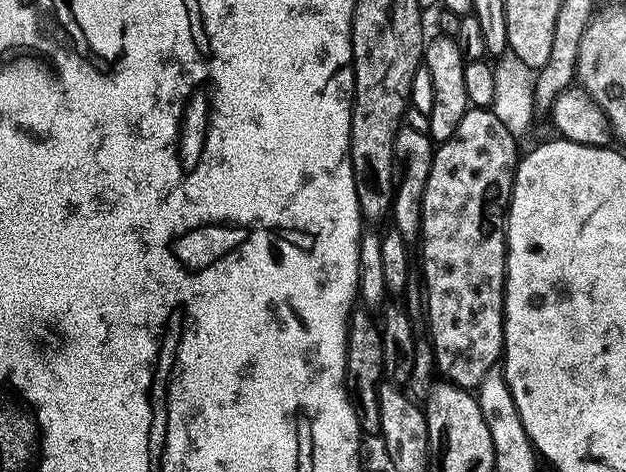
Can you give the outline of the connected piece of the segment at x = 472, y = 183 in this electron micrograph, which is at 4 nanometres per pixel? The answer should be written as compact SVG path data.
M471 108L470 112L464 115L464 119L452 140L445 142L435 152L434 160L430 162L428 187L424 187L420 214L420 246L422 245L422 277L426 280L426 313L430 316L428 340L434 351L437 372L441 376L443 373L446 376L443 378L449 384L459 385L461 389L471 391L481 389L486 376L499 368L504 357L506 348L506 336L504 335L504 327L506 326L506 215L514 194L514 176L518 173L520 160L518 147L520 147L520 141L504 127L504 123L497 118L495 113L488 109Z

